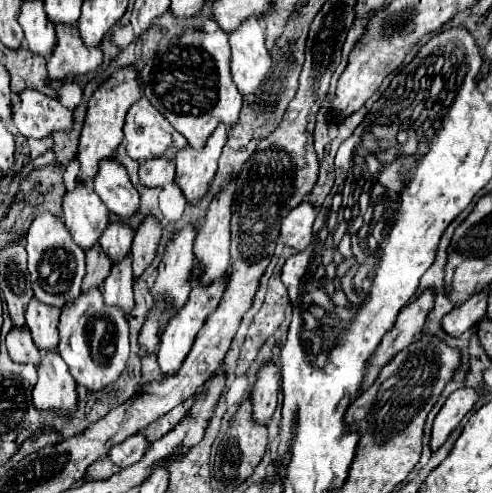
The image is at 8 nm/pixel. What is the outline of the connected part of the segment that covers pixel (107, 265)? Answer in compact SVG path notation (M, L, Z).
M99 243L93 245L93 249L85 249L85 255L87 255L87 273L83 281L83 291L89 291L91 287L103 285L105 277L111 271L111 261Z

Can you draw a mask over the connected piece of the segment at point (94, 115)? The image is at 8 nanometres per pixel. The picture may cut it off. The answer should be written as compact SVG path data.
M133 67L117 69L91 95L87 103L87 115L85 115L85 125L81 131L81 141L79 141L79 163L81 163L79 181L91 181L97 175L99 161L115 155L117 145L123 141L125 113L139 97L141 97L141 81Z

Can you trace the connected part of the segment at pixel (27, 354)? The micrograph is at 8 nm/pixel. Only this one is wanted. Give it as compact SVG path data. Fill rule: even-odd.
M27 325L13 327L7 333L7 349L9 349L9 355L11 355L13 361L19 361L19 363L31 361L33 365L39 365L41 353L33 345L33 339L31 339L31 333L29 333Z

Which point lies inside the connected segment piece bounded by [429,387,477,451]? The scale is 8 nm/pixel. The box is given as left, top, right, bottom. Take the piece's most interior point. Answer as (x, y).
(459, 403)

